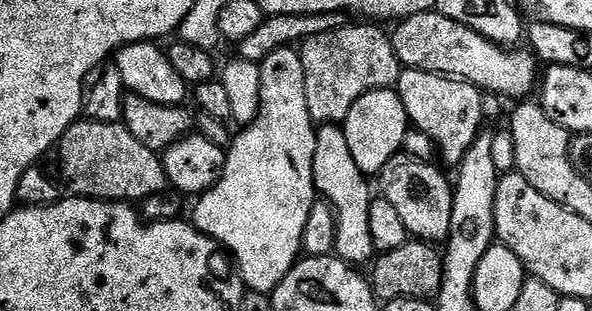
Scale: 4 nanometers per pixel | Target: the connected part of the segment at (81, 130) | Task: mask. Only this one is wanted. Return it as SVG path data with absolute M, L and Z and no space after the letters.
M80 118L60 138L58 167L66 187L76 197L88 200L142 202L168 187L163 161L153 150L141 146L122 124L106 124Z

